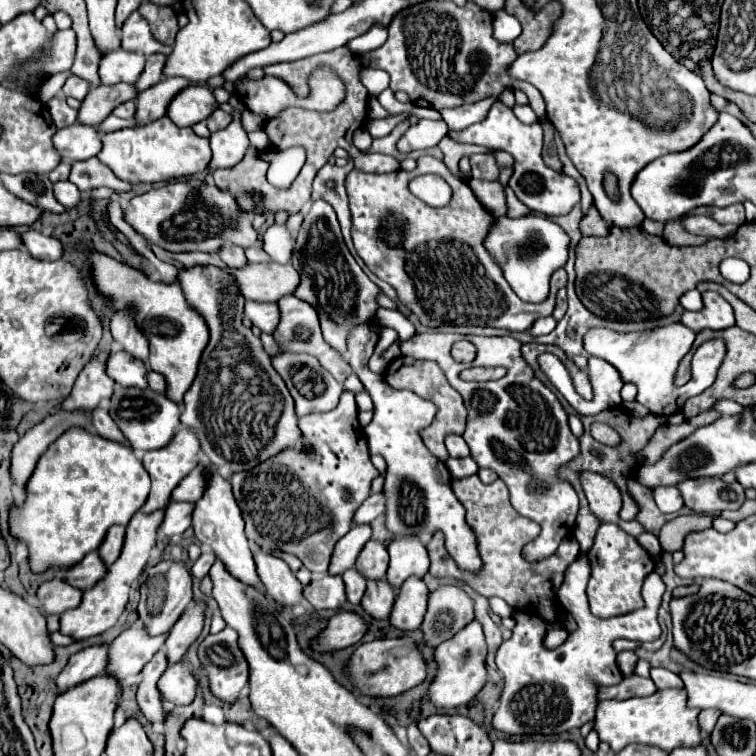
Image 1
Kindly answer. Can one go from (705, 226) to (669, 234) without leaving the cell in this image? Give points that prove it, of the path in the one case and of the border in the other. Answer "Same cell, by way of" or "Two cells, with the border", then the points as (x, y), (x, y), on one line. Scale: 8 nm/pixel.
Two cells, with the border (676, 220), (677, 223), (684, 227), (684, 230), (707, 239)

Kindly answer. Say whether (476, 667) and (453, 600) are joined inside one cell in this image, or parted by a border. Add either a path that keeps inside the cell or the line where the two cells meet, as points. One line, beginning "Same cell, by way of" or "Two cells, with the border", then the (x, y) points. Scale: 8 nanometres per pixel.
Two cells, with the border (436, 649), (442, 642), (453, 638), (464, 626), (467, 626), (474, 620)

